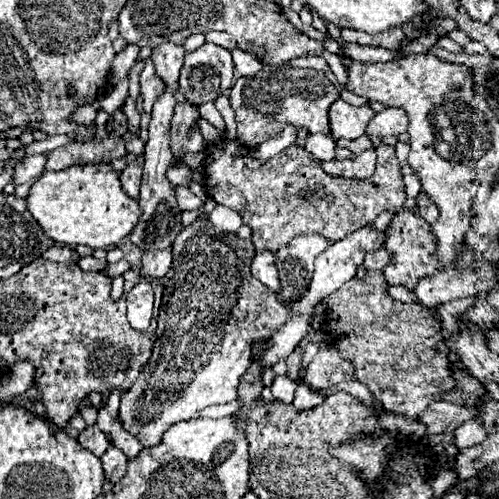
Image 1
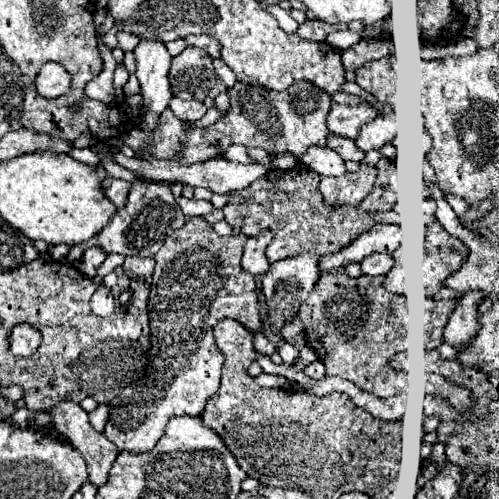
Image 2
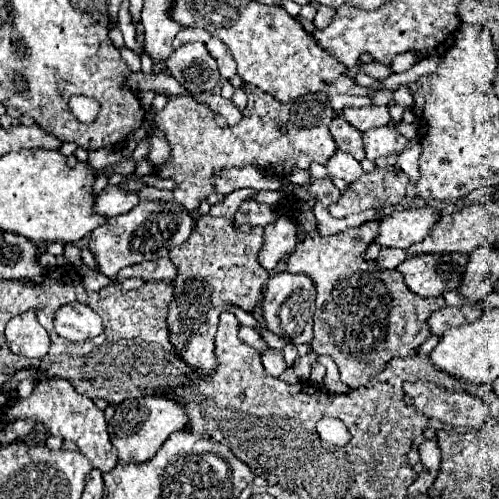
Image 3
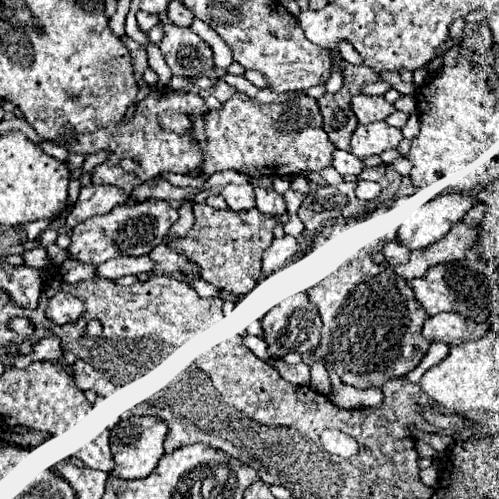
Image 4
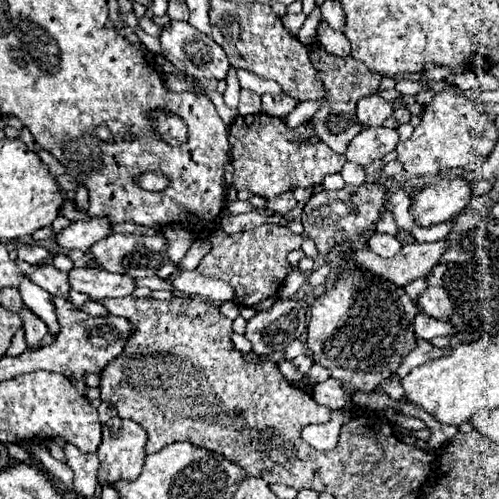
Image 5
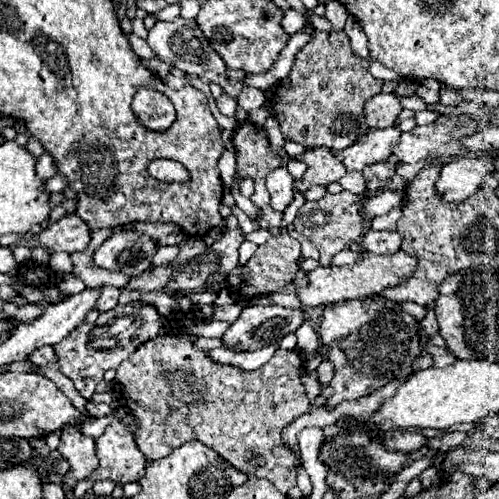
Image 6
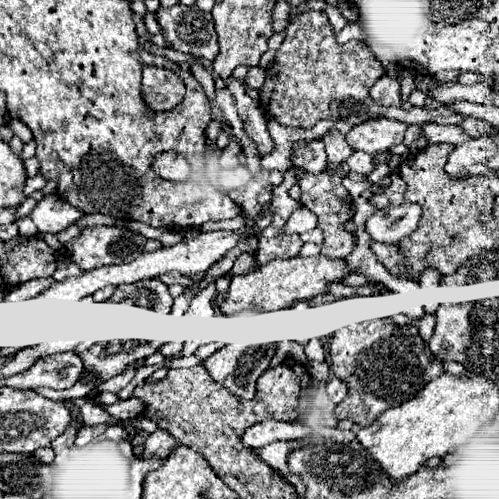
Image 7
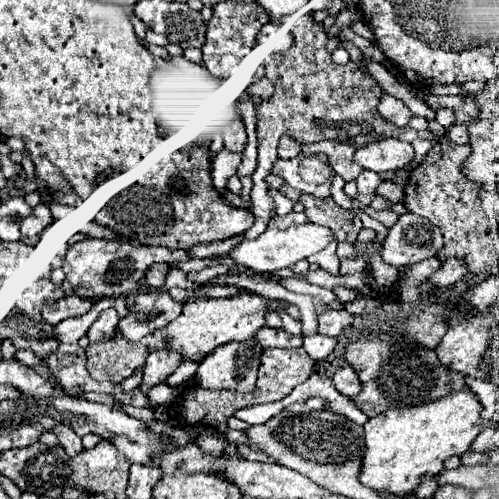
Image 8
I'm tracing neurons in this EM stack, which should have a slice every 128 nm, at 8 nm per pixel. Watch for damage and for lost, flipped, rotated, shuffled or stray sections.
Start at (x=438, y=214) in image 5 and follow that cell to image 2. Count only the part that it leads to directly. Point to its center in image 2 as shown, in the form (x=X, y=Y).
(x=385, y=238)

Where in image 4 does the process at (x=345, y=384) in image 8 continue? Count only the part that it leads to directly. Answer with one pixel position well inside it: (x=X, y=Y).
(x=320, y=382)

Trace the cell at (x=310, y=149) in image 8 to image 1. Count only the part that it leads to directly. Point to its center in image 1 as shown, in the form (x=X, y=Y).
(x=265, y=105)

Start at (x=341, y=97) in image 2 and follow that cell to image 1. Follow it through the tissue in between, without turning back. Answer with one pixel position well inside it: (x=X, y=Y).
(x=316, y=63)

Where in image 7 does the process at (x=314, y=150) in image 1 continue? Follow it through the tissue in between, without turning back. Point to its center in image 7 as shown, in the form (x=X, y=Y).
(x=360, y=162)

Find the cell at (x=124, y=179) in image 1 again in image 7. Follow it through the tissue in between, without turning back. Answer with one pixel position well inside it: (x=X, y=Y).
(x=52, y=216)

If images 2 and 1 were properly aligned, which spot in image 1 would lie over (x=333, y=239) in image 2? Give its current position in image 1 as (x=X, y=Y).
(x=338, y=232)

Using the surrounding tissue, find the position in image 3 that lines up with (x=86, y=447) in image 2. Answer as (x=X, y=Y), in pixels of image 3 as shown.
(x=95, y=447)

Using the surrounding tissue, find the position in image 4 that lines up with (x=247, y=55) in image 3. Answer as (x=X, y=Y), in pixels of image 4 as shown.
(x=241, y=47)

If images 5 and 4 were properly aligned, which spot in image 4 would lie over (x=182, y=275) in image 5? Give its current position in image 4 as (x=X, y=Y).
(x=167, y=258)

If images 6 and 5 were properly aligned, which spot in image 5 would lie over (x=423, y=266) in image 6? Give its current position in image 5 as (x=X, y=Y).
(x=417, y=265)

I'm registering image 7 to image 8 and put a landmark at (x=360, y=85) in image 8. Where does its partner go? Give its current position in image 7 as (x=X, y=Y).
(x=356, y=69)

